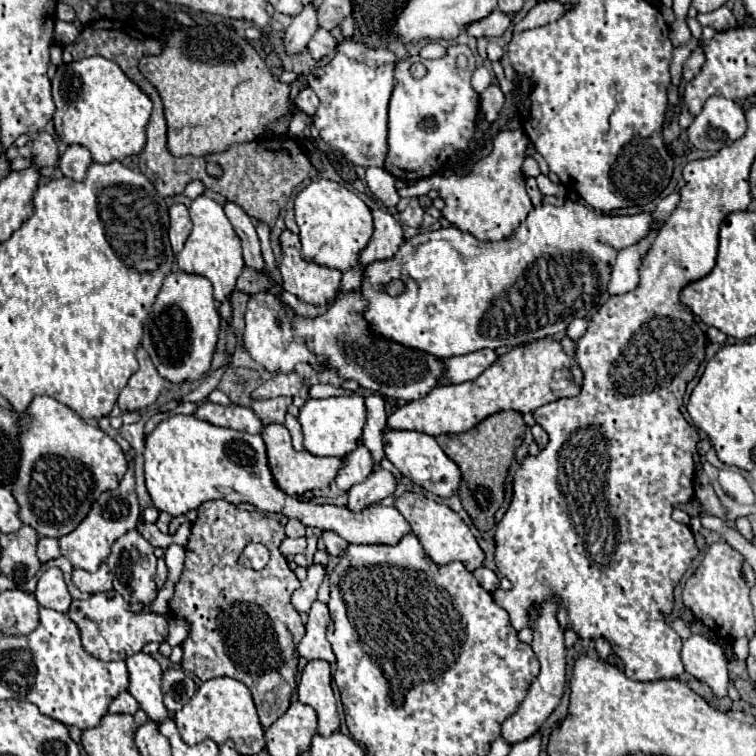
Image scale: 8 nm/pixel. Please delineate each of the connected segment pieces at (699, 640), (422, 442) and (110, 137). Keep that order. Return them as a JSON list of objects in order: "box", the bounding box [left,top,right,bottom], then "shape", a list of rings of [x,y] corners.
[{"box":[682,634,728,698],"shape":[[[692,634],[682,644],[682,662],[686,672],[706,682],[718,698],[728,694],[726,656],[718,644],[700,634]]]},{"box":[382,430,460,496],"shape":[[[386,430],[382,434],[384,442],[384,454],[386,458],[400,470],[402,476],[410,478],[414,484],[422,486],[424,490],[436,494],[436,496],[450,496],[458,490],[460,484],[460,470],[458,466],[442,452],[442,448],[436,444],[436,440],[424,432],[414,430]]]},{"box":[52,56,152,164],"shape":[[[102,56],[84,58],[78,62],[62,64],[56,70],[56,76],[52,80],[52,96],[56,104],[56,114],[52,118],[56,136],[64,144],[80,144],[90,150],[92,160],[100,164],[108,164],[114,160],[124,160],[126,156],[140,154],[146,144],[146,122],[152,112],[150,98],[120,70],[120,66],[112,60],[106,60]]]}]

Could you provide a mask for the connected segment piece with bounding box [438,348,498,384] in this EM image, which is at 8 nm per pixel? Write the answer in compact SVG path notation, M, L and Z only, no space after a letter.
M476 350L472 354L454 356L444 362L444 372L440 376L440 384L462 384L478 378L492 362L496 362L494 350Z

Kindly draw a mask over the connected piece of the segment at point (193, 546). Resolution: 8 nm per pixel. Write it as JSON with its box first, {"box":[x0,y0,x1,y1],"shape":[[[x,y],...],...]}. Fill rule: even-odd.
{"box":[170,500,304,730],"shape":[[[210,500],[200,504],[198,518],[192,524],[190,540],[186,544],[186,562],[184,570],[174,586],[174,594],[170,598],[170,612],[184,620],[190,626],[188,638],[182,642],[182,668],[196,674],[202,682],[218,676],[232,676],[246,684],[254,696],[254,704],[258,710],[258,718],[264,730],[272,726],[290,706],[290,696],[296,688],[296,666],[298,652],[296,646],[304,634],[304,624],[300,614],[292,608],[290,596],[300,586],[296,574],[288,568],[286,558],[280,552],[280,544],[286,538],[284,526],[266,516],[264,512],[246,512],[232,502],[226,500]],[[250,542],[268,544],[270,562],[264,570],[246,570],[240,566],[238,558],[242,554],[242,546]]]}

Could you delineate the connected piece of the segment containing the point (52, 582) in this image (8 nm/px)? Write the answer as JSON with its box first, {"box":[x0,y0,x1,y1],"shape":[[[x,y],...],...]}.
{"box":[34,568,72,612],"shape":[[[48,568],[38,578],[34,596],[42,608],[52,608],[56,612],[68,612],[70,602],[72,602],[60,568]]]}

